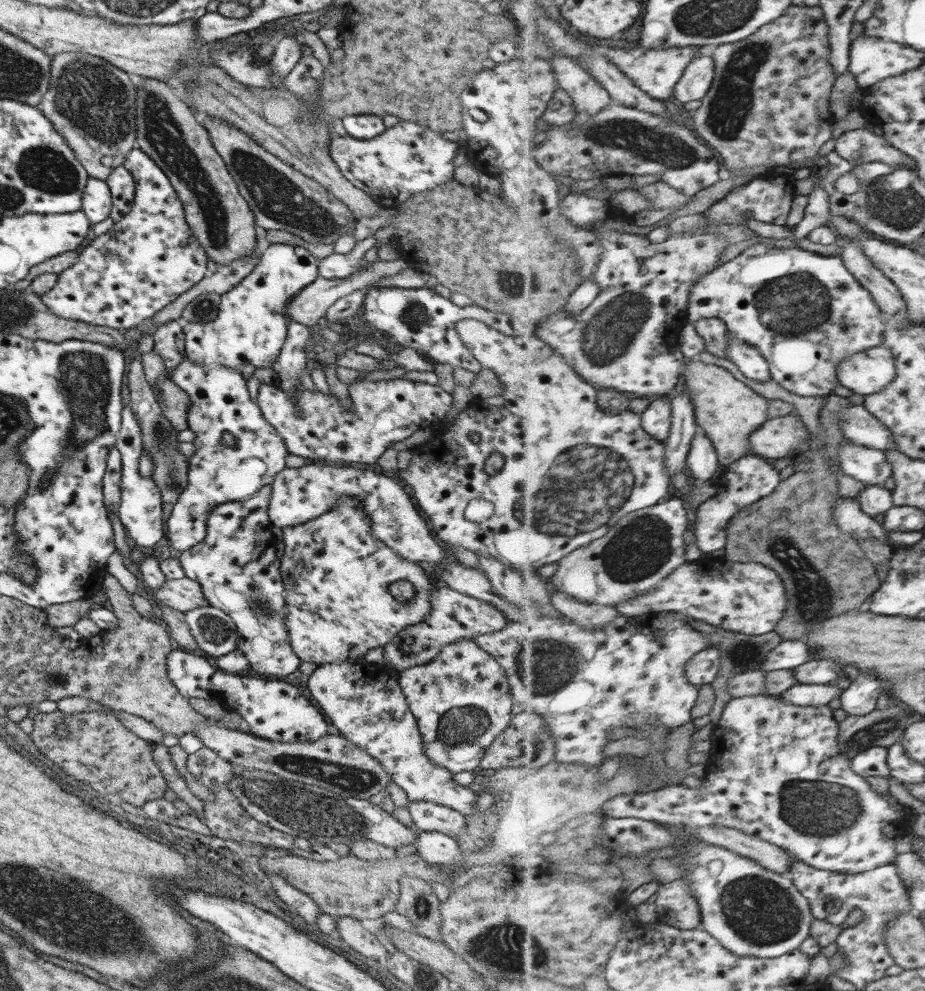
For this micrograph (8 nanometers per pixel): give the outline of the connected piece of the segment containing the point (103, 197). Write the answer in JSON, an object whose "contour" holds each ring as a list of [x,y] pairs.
{"contour":[[[88,178],[81,195],[81,212],[90,224],[109,217],[111,208],[110,190],[103,180]]]}

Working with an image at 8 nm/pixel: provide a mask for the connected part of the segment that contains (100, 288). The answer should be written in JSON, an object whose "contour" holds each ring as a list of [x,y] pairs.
{"contour":[[[138,147],[131,149],[127,153],[125,160],[123,160],[121,165],[128,174],[131,174],[134,183],[134,201],[131,205],[130,211],[127,212],[120,221],[113,223],[105,233],[94,237],[84,248],[80,247],[77,250],[74,263],[57,274],[55,285],[47,292],[40,295],[40,300],[49,311],[55,314],[55,316],[69,320],[76,320],[81,323],[124,330],[151,318],[166,304],[173,302],[180,294],[187,292],[187,290],[189,290],[194,284],[197,284],[203,277],[207,276],[208,273],[205,270],[205,263],[207,261],[205,251],[199,242],[197,242],[195,236],[193,236],[189,225],[184,219],[184,210],[181,201],[177,198],[173,187],[165,175],[163,175],[160,168],[144,152],[141,152]]]}

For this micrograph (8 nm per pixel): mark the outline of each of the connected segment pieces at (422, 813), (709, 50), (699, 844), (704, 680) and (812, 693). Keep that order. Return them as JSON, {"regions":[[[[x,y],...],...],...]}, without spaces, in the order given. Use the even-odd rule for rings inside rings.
{"regions":[[[[423,800],[409,801],[407,807],[417,830],[437,831],[455,838],[464,829],[464,815],[451,808]]],[[[708,45],[701,48],[701,55],[686,68],[682,79],[674,90],[674,98],[679,102],[702,100],[714,86],[716,64],[714,59],[717,47]]],[[[699,840],[685,843],[675,849],[678,851],[678,856],[684,859],[682,864],[686,871],[683,877],[689,881],[690,893],[700,906],[703,918],[701,928],[705,928],[737,956],[777,958],[797,950],[801,942],[805,942],[811,936],[814,913],[810,900],[795,886],[790,876],[769,870],[751,857],[743,857],[731,852],[731,849]]],[[[709,646],[707,650],[698,652],[693,660],[687,664],[686,677],[695,686],[702,687],[705,684],[711,684],[719,674],[722,658],[718,648]]],[[[835,682],[829,684],[797,684],[786,690],[782,699],[795,706],[823,706],[829,704],[833,698],[840,698],[843,688]]]]}

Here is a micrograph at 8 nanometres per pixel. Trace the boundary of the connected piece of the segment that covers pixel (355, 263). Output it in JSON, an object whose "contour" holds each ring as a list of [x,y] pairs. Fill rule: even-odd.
{"contour":[[[367,236],[357,242],[346,254],[332,253],[316,261],[318,276],[327,280],[344,279],[353,276],[364,269],[369,263],[363,259],[363,254],[374,244],[373,236]]]}

